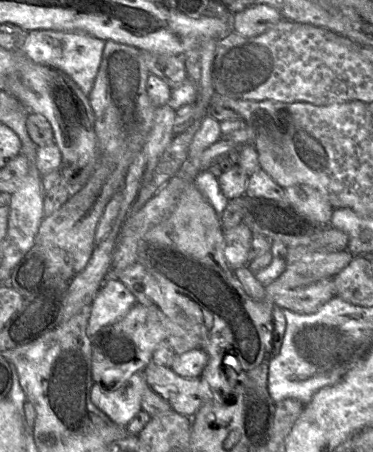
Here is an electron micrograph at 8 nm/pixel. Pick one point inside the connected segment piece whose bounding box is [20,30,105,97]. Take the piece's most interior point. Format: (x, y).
(78, 55)

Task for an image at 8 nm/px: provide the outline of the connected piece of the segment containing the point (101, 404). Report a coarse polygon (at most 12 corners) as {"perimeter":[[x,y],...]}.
{"perimeter":[[133,374],[115,390],[94,383],[93,404],[126,427],[148,384]]}

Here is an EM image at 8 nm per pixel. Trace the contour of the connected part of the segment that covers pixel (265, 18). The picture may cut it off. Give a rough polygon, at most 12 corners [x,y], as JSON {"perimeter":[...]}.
{"perimeter":[[260,4],[231,18],[232,29],[258,37],[285,19]]}

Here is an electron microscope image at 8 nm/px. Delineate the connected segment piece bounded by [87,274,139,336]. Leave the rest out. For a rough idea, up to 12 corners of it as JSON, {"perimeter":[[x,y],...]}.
{"perimeter":[[111,274],[89,306],[88,334],[120,320],[136,296]]}

